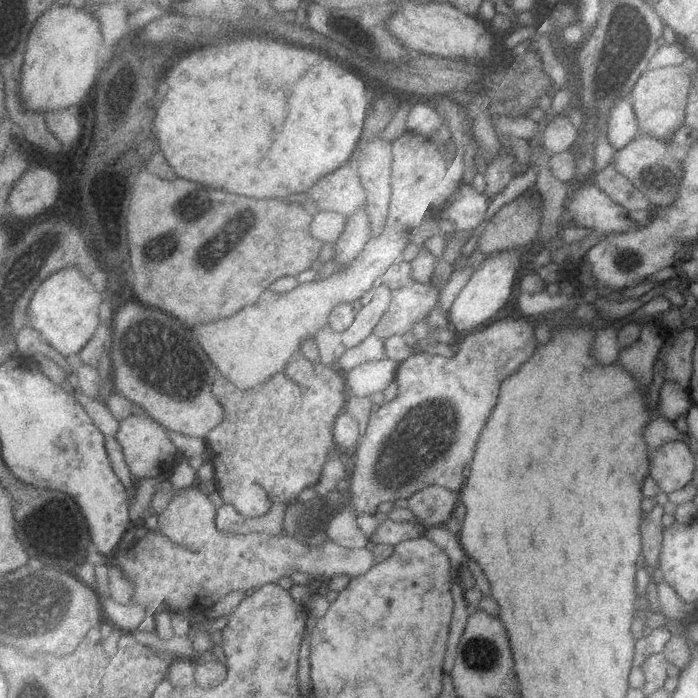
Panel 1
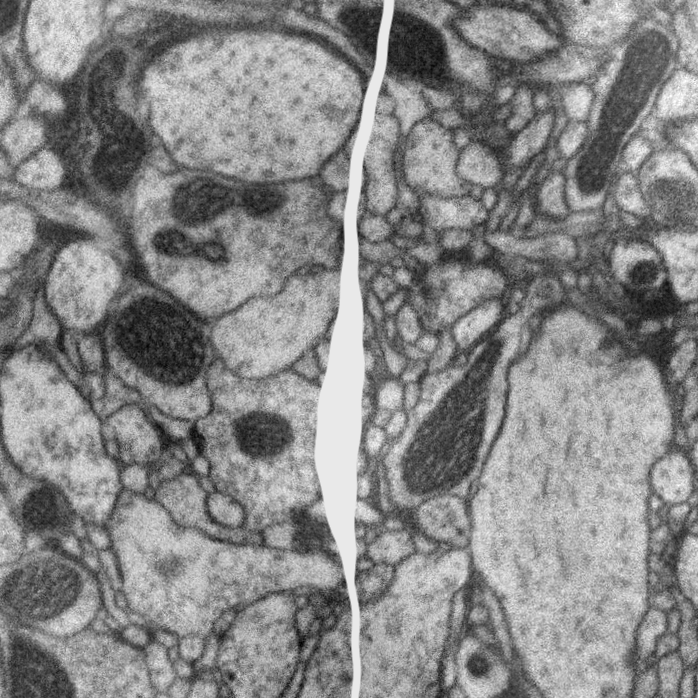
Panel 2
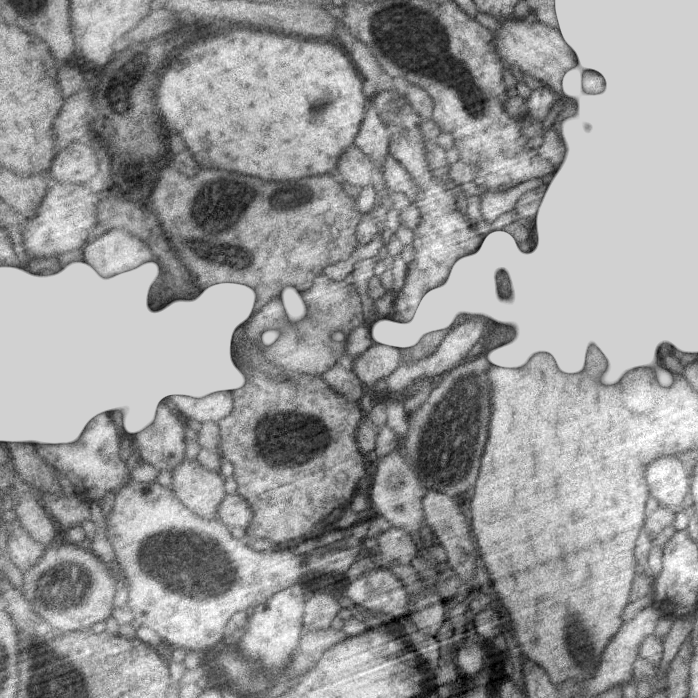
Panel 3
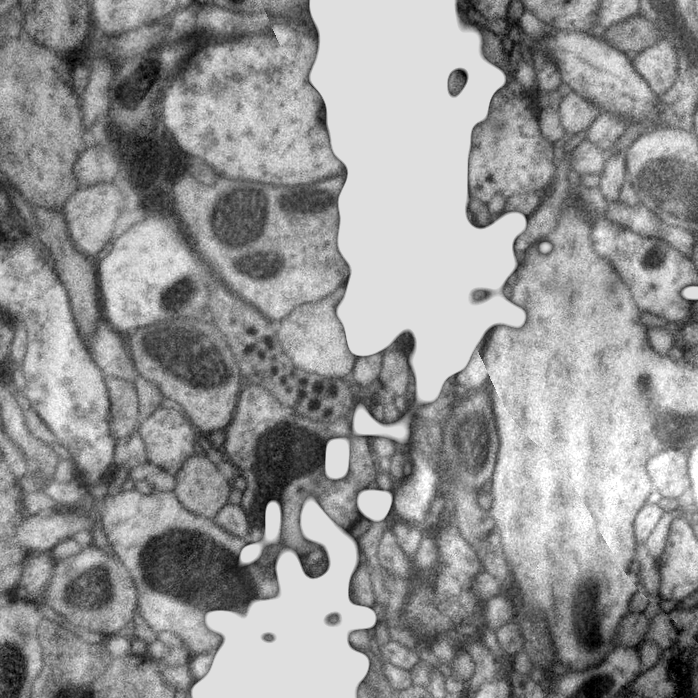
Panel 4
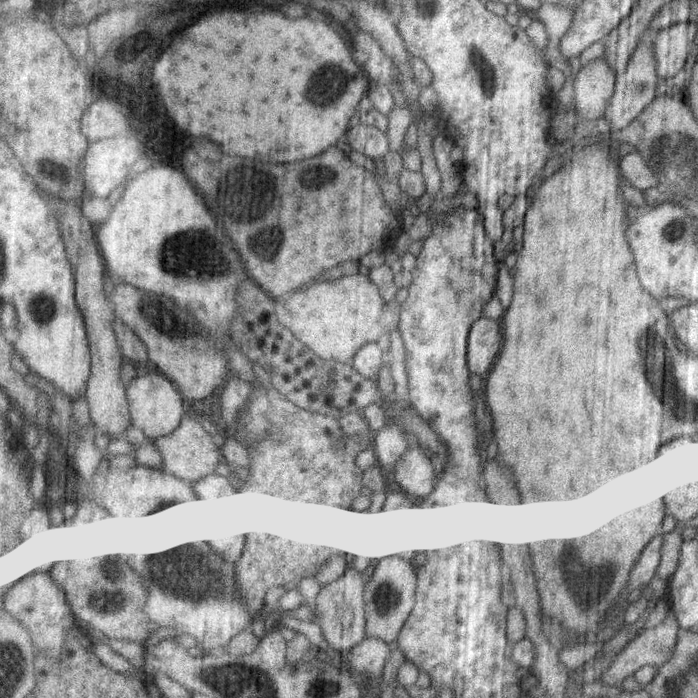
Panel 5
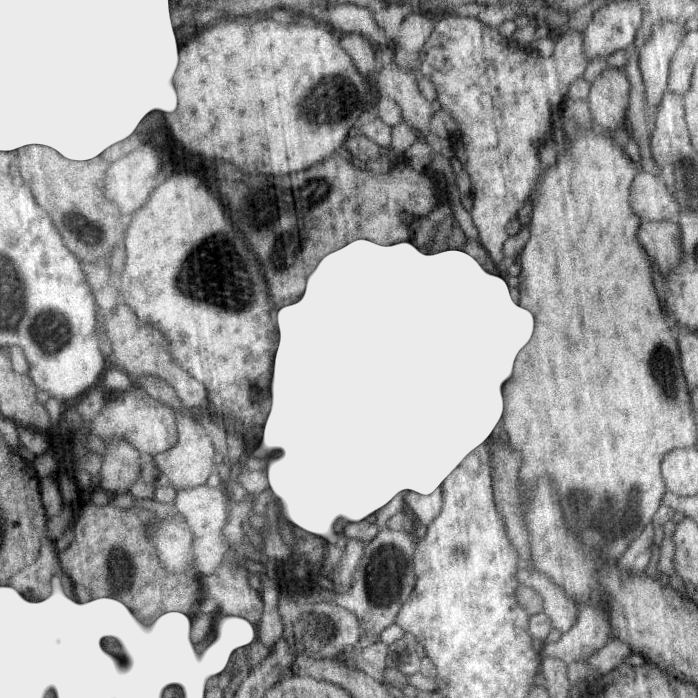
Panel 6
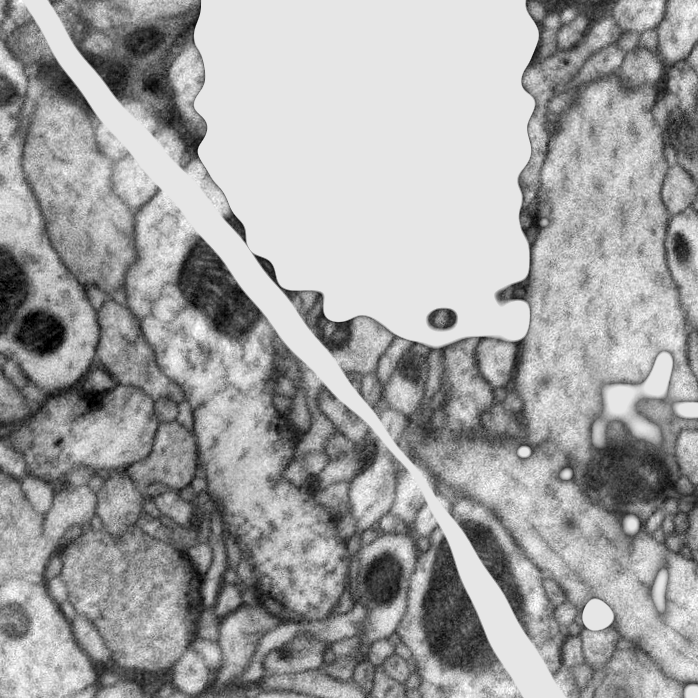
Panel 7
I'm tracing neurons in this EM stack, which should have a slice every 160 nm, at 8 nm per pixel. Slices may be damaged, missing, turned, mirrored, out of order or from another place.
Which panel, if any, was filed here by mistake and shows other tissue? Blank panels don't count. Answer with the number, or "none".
none

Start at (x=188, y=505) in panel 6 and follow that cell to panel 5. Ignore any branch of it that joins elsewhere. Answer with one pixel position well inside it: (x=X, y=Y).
(x=216, y=492)

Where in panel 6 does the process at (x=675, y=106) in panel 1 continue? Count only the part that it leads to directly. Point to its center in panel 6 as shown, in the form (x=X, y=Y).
(x=694, y=45)

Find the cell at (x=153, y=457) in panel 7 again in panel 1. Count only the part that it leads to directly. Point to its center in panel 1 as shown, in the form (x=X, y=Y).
(x=191, y=521)

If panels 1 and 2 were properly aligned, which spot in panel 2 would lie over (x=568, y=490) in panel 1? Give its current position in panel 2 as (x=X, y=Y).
(x=570, y=502)

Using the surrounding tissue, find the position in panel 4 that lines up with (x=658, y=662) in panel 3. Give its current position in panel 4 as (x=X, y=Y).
(x=664, y=671)

